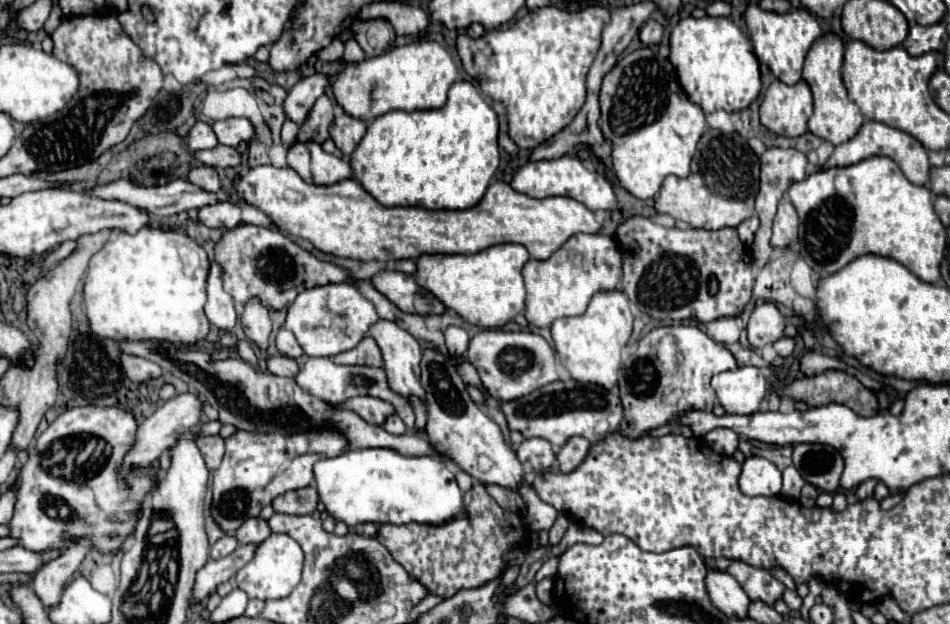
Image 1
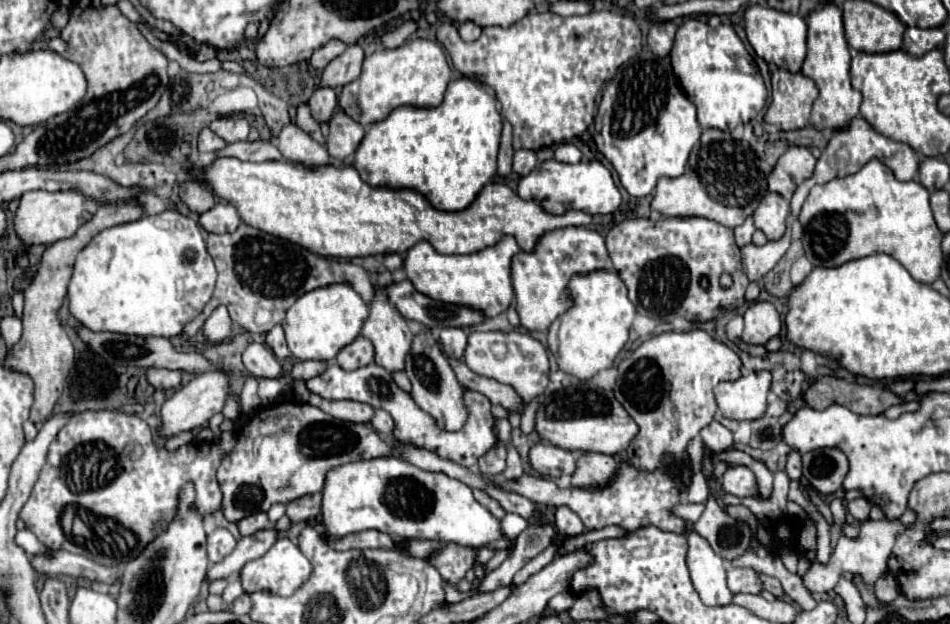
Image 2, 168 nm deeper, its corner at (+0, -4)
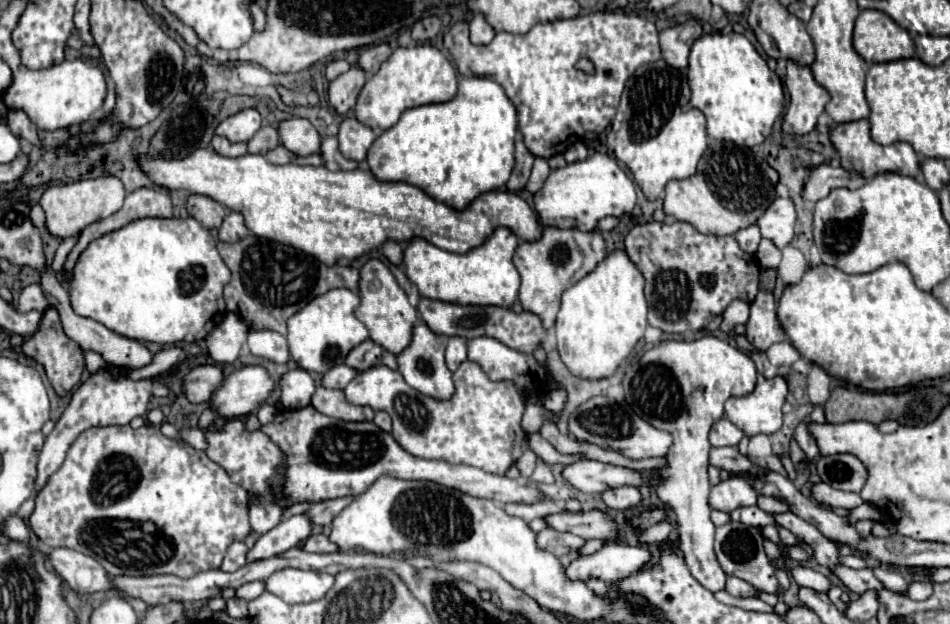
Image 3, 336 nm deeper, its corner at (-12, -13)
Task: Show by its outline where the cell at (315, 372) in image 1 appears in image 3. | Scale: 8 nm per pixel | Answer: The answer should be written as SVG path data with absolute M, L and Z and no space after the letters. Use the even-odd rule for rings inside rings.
M464 360L464 364L460 364L460 368L452 374L452 380L456 388L454 396L450 400L436 400L408 386L396 370L378 364L376 368L370 368L356 376L344 388L344 394L352 404L388 412L392 416L394 440L412 456L444 460L450 464L468 464L492 474L506 474L506 470L516 462L516 432L518 456L528 446L526 434L522 434L520 430L520 420L526 408L522 392L510 380L490 380L486 372L470 360Z

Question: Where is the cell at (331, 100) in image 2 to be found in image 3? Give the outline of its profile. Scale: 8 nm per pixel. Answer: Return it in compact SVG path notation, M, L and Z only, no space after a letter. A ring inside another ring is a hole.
M352 64L348 72L340 74L336 80L330 82L328 98L338 114L346 114L356 104L356 98L364 82L366 82L366 72L358 64Z

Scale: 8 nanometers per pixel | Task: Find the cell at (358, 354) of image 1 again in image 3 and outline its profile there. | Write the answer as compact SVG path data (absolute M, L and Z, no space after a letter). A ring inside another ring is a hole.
M368 338L368 340L364 340L362 344L358 344L358 346L348 354L346 366L364 372L364 370L368 370L368 368L372 368L372 366L378 366L378 364L380 364L380 356L382 356L382 348Z

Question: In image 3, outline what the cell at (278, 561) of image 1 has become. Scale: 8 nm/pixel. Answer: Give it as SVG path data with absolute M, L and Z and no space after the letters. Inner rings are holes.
M278 570L266 580L266 590L280 596L288 604L304 604L320 600L334 584L332 574L310 570Z

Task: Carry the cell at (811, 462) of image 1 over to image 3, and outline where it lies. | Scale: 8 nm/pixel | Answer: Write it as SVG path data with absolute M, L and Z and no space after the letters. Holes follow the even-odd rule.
M834 454L822 456L816 462L822 482L830 484L836 490L860 492L868 480L866 466L854 454Z

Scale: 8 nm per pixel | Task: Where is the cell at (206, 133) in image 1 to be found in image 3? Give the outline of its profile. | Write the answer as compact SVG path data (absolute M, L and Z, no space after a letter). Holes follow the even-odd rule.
M214 136L212 138L212 148L222 156L242 156L242 154L248 152L246 144L234 144L224 136Z

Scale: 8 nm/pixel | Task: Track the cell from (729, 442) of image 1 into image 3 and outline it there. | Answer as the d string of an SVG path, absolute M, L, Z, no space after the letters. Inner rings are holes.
M720 418L710 430L710 444L712 446L736 446L742 440L742 430L736 428L730 420Z

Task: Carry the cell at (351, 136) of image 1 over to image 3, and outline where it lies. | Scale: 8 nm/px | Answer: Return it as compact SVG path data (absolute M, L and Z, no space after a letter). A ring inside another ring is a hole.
M344 118L340 124L338 132L338 142L340 142L340 152L350 158L350 160L366 160L366 152L376 140L376 134L372 128L360 124L356 118Z

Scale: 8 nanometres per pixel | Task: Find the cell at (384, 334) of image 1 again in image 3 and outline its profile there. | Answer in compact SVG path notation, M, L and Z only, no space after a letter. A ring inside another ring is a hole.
M378 258L368 260L360 268L360 284L358 284L360 306L356 308L354 316L362 320L370 332L370 338L380 344L382 348L390 350L392 354L400 354L412 338L412 328L418 322L418 310L408 302L406 292L398 286L396 278Z

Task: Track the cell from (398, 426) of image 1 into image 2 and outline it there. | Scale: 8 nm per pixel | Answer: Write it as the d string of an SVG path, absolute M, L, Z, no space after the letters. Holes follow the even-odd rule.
M376 409L376 415L372 417L372 425L374 425L374 429L378 431L378 433L382 433L382 435L392 435L392 431L394 431L394 419L392 419L392 415L388 415L388 411L384 411L384 409Z

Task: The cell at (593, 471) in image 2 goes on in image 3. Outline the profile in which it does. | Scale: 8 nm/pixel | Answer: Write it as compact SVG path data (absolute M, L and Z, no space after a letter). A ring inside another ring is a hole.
M632 486L610 488L602 494L602 498L608 504L608 508L616 508L616 510L630 510L642 502L642 494L638 492L638 488Z

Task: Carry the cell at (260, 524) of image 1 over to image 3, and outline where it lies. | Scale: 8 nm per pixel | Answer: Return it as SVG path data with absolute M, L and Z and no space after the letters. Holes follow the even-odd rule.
M234 418L228 420L220 430L206 430L206 454L212 462L220 464L232 482L240 484L248 492L248 516L250 516L250 526L252 530L264 534L272 530L276 524L280 524L284 506L278 502L284 500L284 480L286 480L286 456L274 444L262 430L246 430L244 420Z

